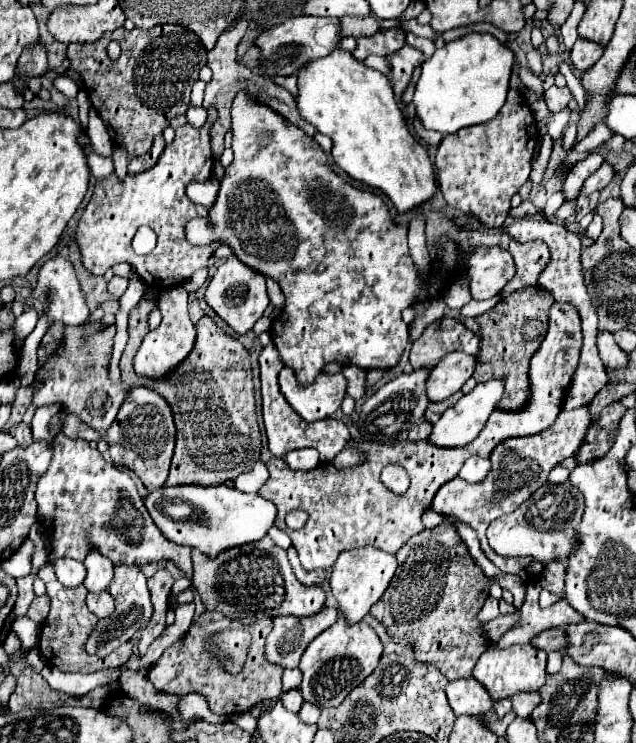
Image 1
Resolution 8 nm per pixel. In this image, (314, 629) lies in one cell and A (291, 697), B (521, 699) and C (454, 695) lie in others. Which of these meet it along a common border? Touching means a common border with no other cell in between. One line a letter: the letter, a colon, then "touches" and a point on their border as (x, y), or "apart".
A: apart
B: apart
C: apart

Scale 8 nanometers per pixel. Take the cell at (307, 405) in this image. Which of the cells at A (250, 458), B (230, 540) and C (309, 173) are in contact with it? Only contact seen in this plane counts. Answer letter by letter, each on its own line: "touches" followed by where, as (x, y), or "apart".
A: apart
B: apart
C: touches (298, 378)

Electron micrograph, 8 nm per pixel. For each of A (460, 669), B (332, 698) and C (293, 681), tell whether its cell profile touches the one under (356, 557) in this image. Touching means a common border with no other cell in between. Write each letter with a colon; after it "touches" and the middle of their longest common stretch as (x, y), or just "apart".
A: touches (389, 583)
B: touches (349, 625)
C: apart

